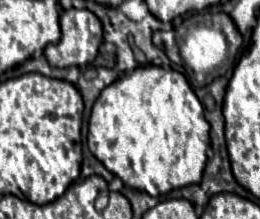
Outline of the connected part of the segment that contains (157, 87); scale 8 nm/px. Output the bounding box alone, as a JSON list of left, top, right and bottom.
[88,64,210,196]

